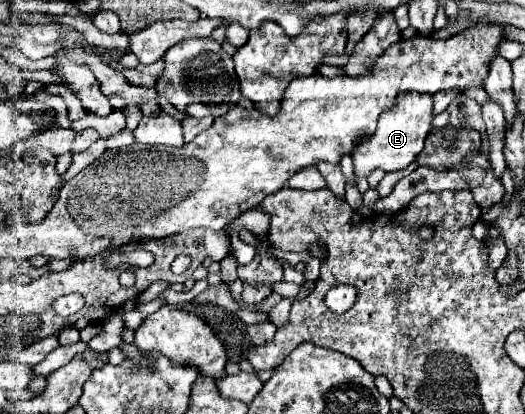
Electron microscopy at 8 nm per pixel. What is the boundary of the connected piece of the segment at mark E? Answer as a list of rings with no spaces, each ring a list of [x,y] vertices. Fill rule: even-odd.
[[[398,95],[398,103],[386,113],[380,115],[378,127],[366,143],[360,143],[358,149],[352,153],[354,159],[354,173],[356,177],[368,177],[370,171],[398,171],[408,167],[418,153],[424,149],[424,141],[432,127],[432,97],[430,95]]]

